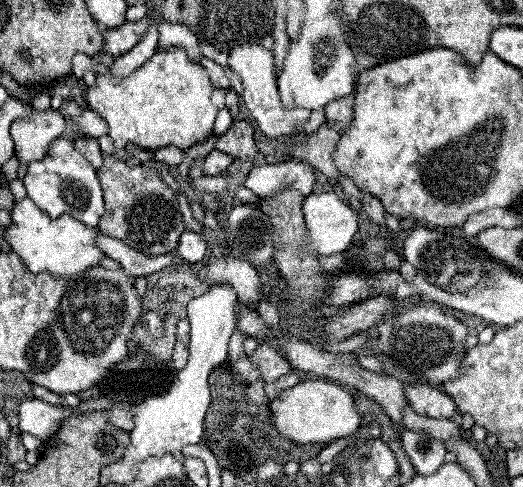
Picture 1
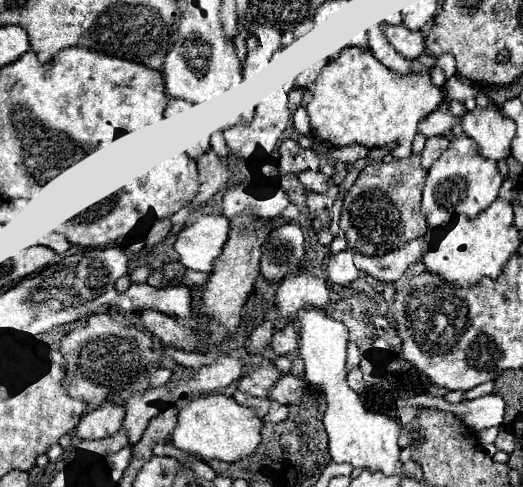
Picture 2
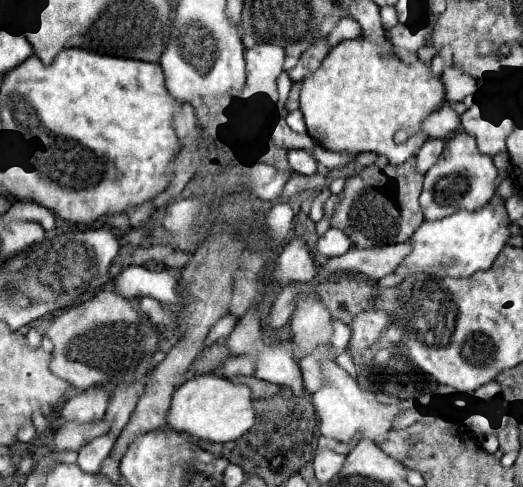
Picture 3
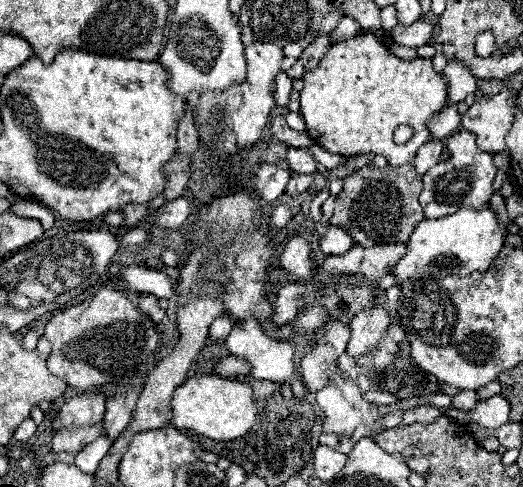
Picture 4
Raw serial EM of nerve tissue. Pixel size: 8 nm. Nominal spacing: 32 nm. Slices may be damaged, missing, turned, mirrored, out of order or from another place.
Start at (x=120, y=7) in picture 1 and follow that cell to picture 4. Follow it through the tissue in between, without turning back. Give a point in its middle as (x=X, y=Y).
(x=409, y=9)

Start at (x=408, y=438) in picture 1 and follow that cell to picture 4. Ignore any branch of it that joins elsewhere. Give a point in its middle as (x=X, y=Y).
(x=88, y=460)

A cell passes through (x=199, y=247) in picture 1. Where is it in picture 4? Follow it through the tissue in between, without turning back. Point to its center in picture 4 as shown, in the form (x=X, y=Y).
(x=336, y=242)

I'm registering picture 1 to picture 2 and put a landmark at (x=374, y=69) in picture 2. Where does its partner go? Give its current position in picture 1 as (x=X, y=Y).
(x=152, y=67)

